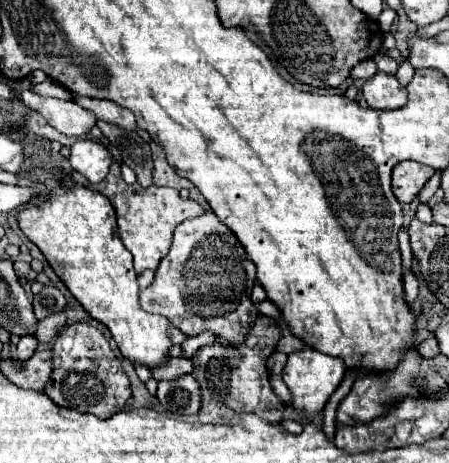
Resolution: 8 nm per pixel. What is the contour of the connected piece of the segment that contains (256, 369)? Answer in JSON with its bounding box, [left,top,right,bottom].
[192,315,284,423]

